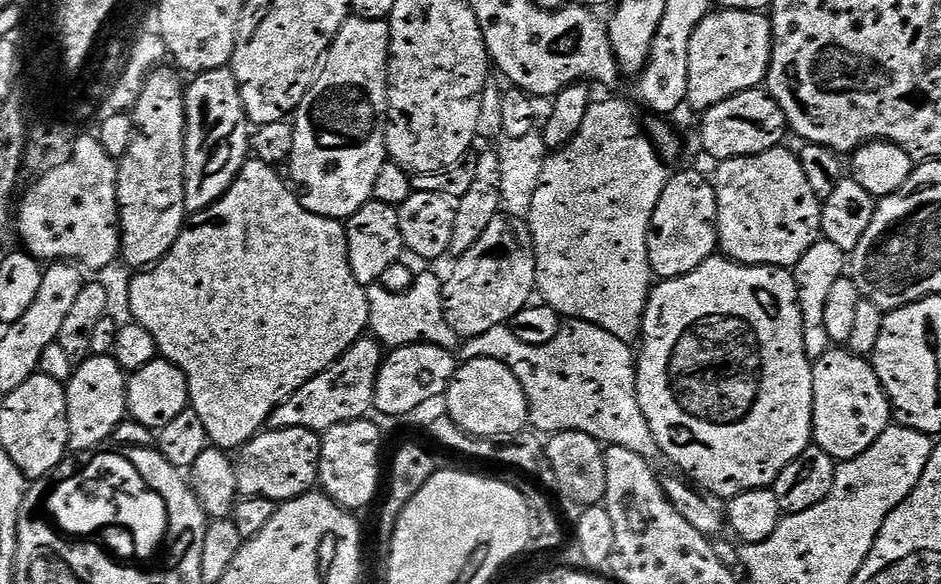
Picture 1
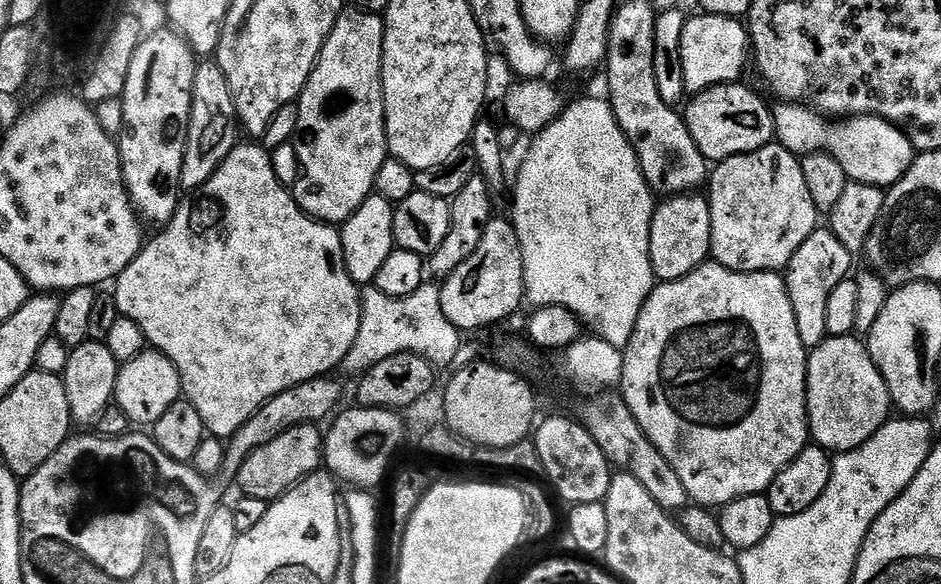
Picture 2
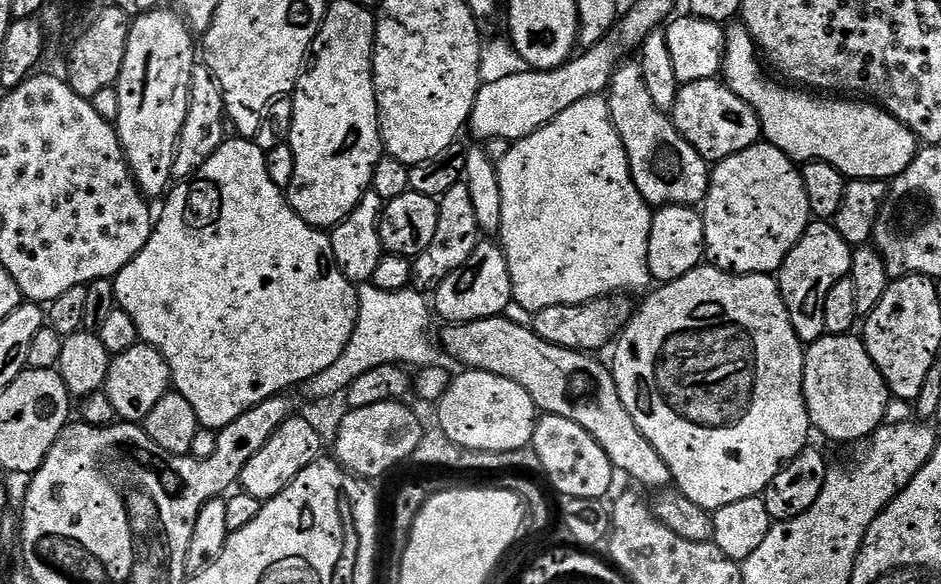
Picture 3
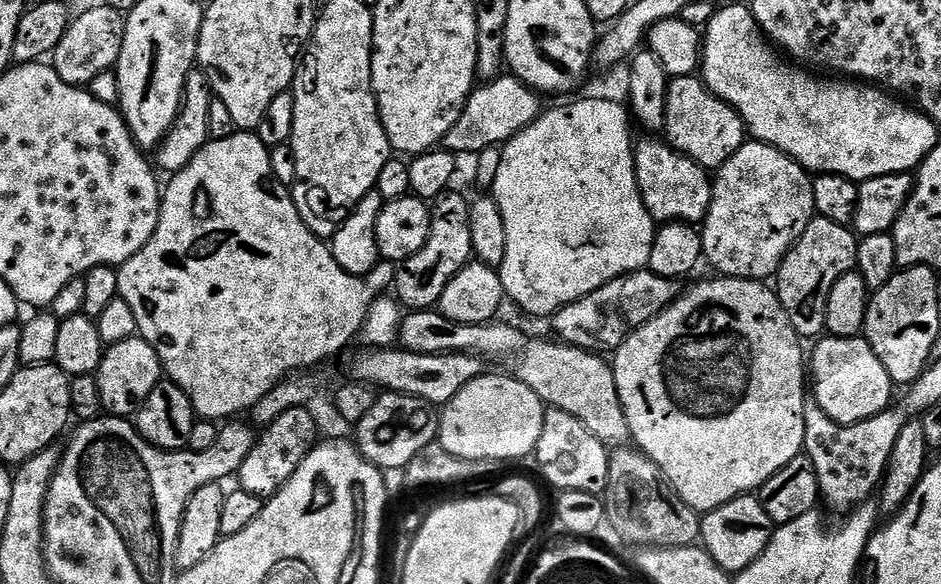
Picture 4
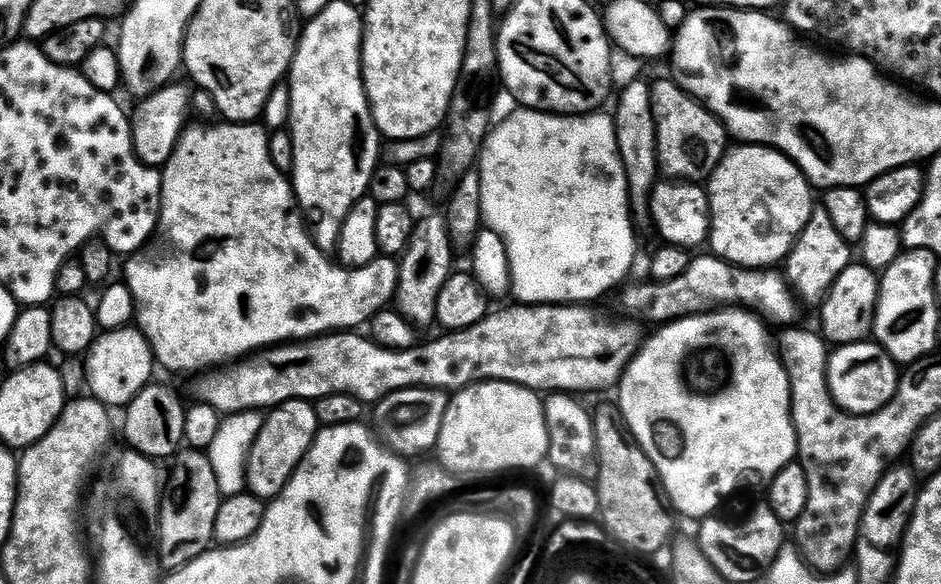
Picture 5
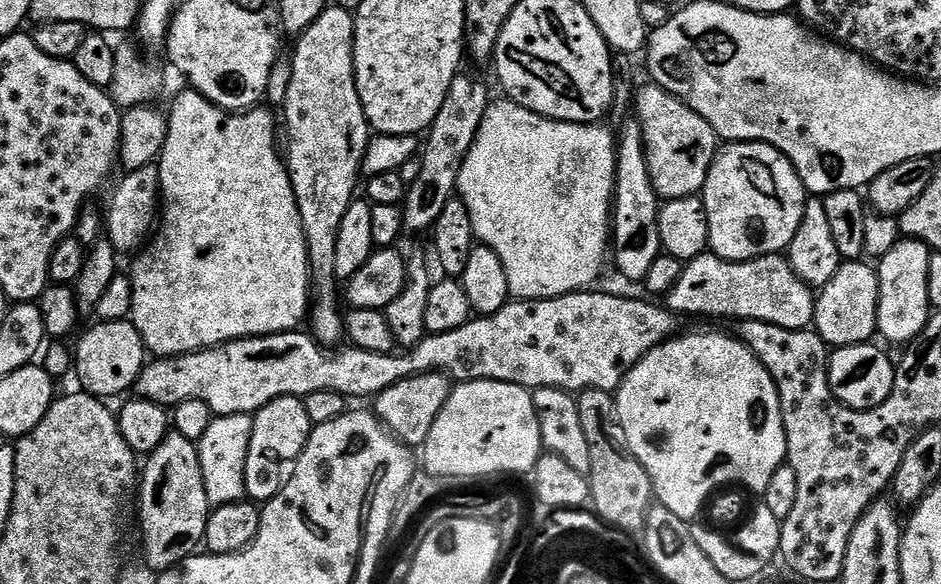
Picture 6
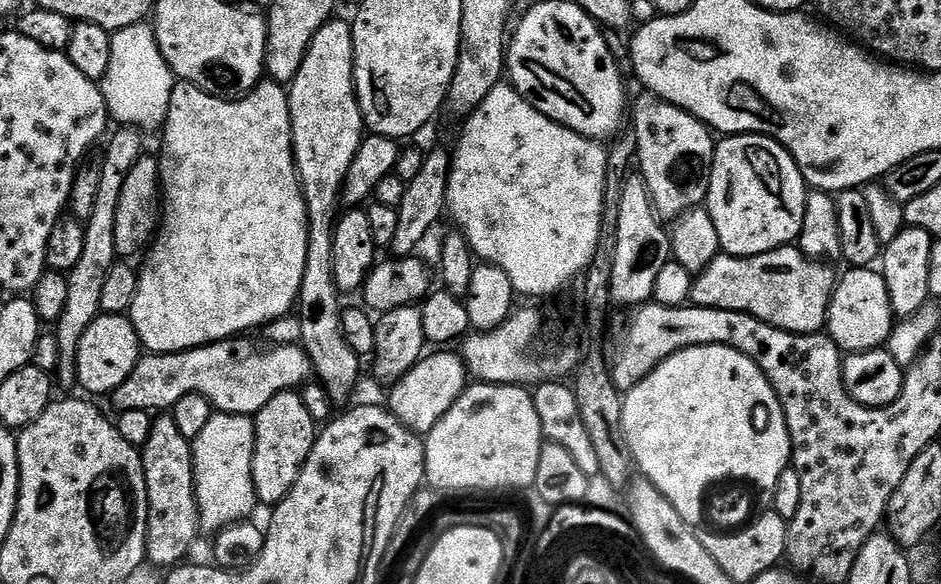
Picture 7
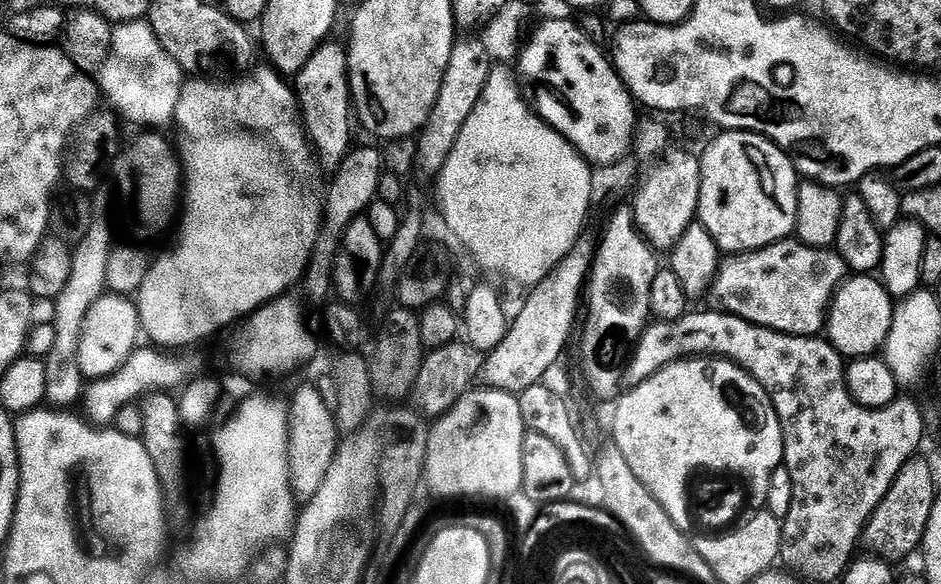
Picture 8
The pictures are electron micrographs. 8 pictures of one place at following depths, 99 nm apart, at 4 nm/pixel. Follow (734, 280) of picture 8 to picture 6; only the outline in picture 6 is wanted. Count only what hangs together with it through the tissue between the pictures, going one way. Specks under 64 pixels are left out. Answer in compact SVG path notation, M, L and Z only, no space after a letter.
M705 254L694 258L693 260L685 263L682 274L678 278L678 282L666 294L666 307L676 313L677 317L684 318L684 316L729 316L730 319L736 320L735 322L743 322L746 320L761 320L767 324L774 326L782 326L783 328L799 328L801 330L807 329L809 325L815 321L816 318L816 296L813 289L798 276L792 268L792 264L788 261L787 255L777 254L775 256L759 256L756 260L723 260L721 256L713 256Z

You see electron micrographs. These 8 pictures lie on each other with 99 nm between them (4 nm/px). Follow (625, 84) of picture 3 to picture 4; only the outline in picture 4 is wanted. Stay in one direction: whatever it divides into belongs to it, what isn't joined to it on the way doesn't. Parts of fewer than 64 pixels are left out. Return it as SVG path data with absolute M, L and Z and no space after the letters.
M637 139L634 144L636 154L636 181L642 194L642 202L652 219L660 224L699 225L710 210L712 201L712 181L709 169L695 164L690 158L676 152L663 139Z

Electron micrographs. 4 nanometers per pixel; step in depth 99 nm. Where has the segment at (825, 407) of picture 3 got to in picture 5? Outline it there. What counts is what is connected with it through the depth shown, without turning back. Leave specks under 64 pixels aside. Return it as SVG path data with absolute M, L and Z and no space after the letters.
M875 342L839 345L828 358L828 385L832 391L832 397L840 408L856 416L869 416L871 412L877 412L882 406L890 403L896 393L896 387L900 385L900 377L901 373L898 371L896 361L890 359L888 351Z

